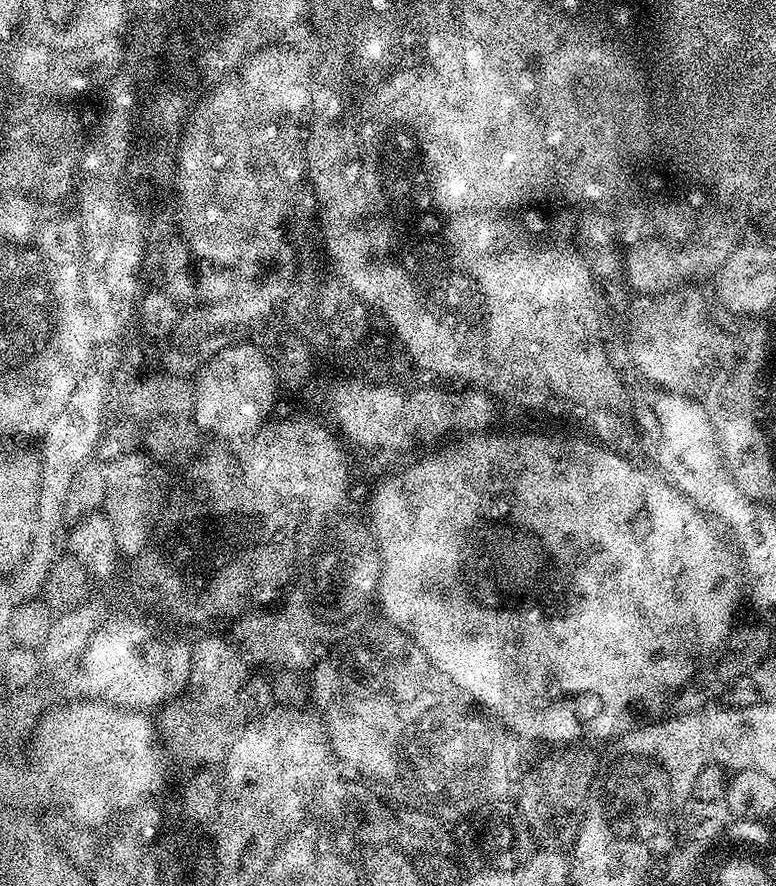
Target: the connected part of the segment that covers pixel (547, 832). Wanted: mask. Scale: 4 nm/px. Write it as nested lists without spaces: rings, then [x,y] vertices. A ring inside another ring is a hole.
[[[560,746],[549,756],[544,756],[532,769],[525,771],[518,781],[518,791],[514,796],[514,803],[520,817],[526,822],[533,841],[544,850],[564,850],[575,844],[576,836],[580,833],[580,823],[584,811],[588,808],[590,786],[596,777],[598,763],[597,753],[587,752],[584,746]]]

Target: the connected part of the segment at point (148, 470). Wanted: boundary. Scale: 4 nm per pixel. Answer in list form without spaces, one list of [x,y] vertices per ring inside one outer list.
[[[143,451],[134,454],[126,454],[126,458],[118,458],[113,464],[104,469],[106,474],[106,498],[104,499],[103,514],[110,518],[110,526],[114,530],[114,542],[118,542],[118,550],[121,557],[139,557],[147,548],[162,519],[162,513],[166,508],[166,496],[164,500],[164,476],[161,465],[157,464],[151,456]]]

